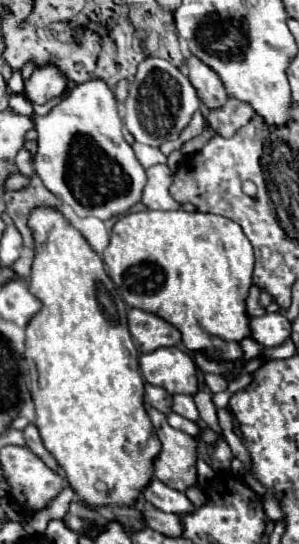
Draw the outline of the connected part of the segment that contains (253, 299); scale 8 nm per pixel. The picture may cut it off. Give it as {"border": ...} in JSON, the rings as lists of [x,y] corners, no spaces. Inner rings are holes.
{"border":[[[253,284],[251,290],[249,290],[249,296],[247,296],[247,316],[253,318],[253,316],[263,316],[265,310],[259,306],[259,288]]]}

